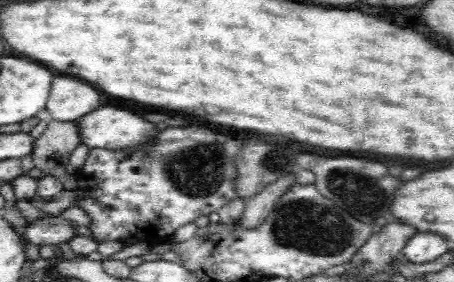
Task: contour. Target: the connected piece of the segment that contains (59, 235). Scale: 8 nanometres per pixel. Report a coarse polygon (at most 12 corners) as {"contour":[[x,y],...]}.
{"contour":[[45,215],[26,226],[33,245],[57,245],[75,236],[76,223]]}

